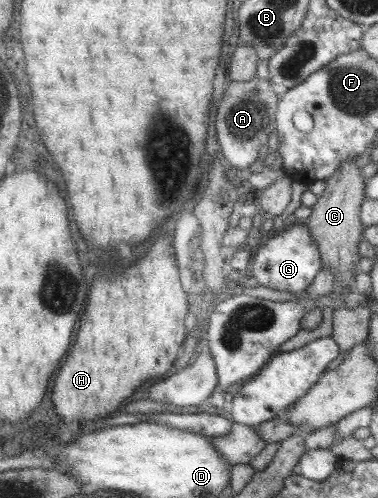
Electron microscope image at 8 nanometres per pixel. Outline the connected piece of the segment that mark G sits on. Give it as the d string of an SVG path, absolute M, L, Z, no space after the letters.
M292 225L272 232L259 241L254 261L245 275L255 277L258 285L280 292L303 292L314 283L320 270L320 257L316 243L311 239L307 226Z

